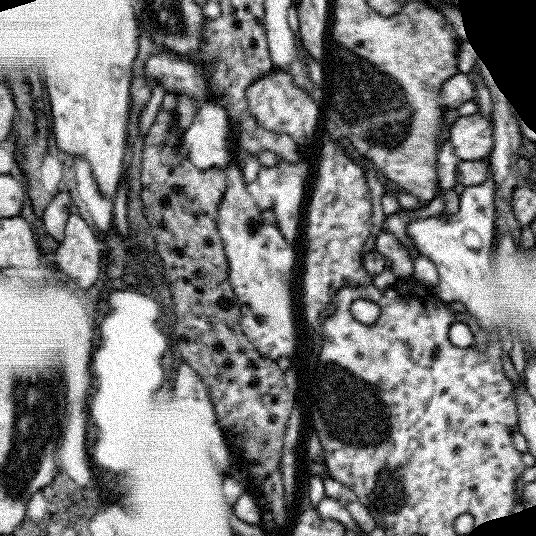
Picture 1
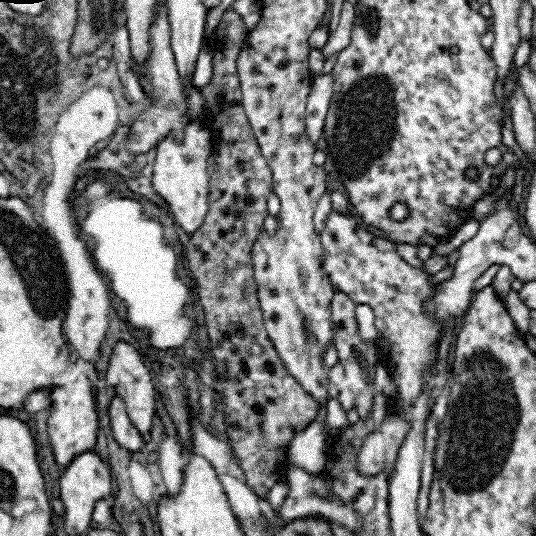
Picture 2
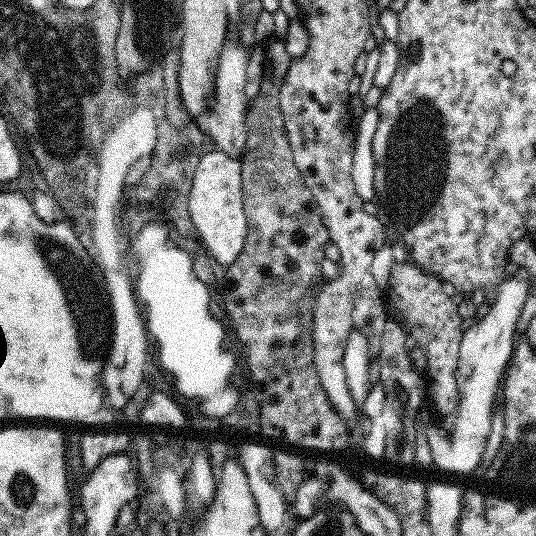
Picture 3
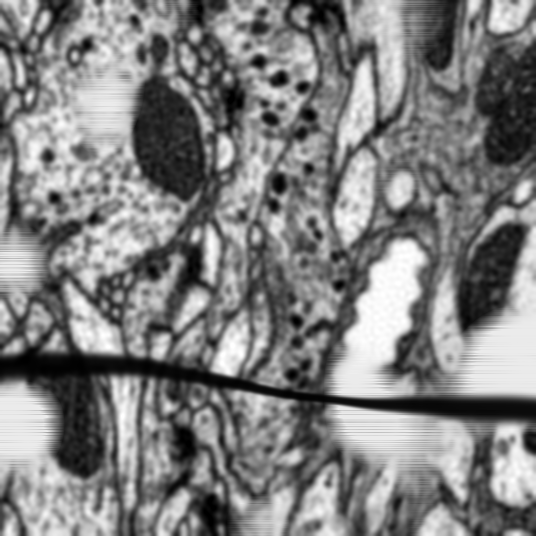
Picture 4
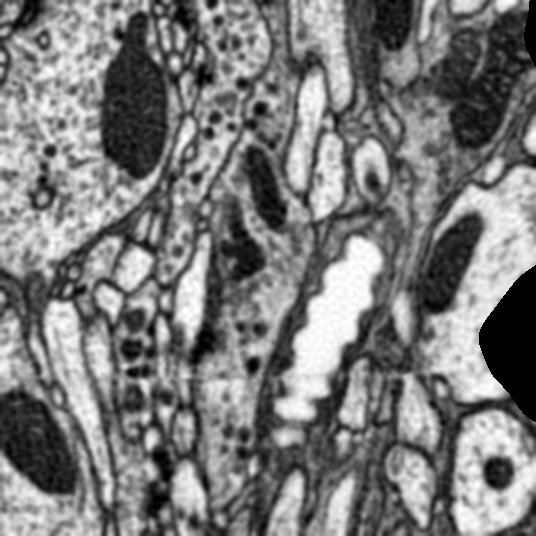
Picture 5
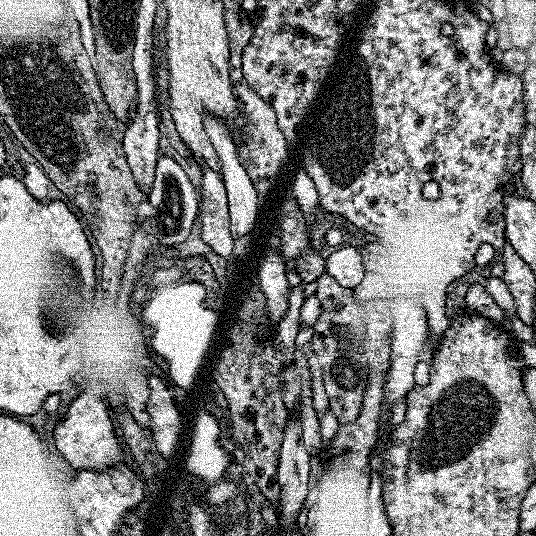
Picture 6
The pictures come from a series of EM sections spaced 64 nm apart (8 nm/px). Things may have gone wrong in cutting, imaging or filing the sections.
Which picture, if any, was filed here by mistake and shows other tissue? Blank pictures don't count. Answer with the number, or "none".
none

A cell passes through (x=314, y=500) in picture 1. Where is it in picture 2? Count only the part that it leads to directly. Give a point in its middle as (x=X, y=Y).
(x=316, y=64)

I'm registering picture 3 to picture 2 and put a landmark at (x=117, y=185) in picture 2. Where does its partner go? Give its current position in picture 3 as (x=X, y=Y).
(x=155, y=204)

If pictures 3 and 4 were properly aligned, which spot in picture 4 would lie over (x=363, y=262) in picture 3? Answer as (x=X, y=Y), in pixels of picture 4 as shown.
(x=233, y=237)

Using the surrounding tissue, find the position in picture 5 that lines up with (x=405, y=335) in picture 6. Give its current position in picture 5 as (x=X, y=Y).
(x=68, y=352)

